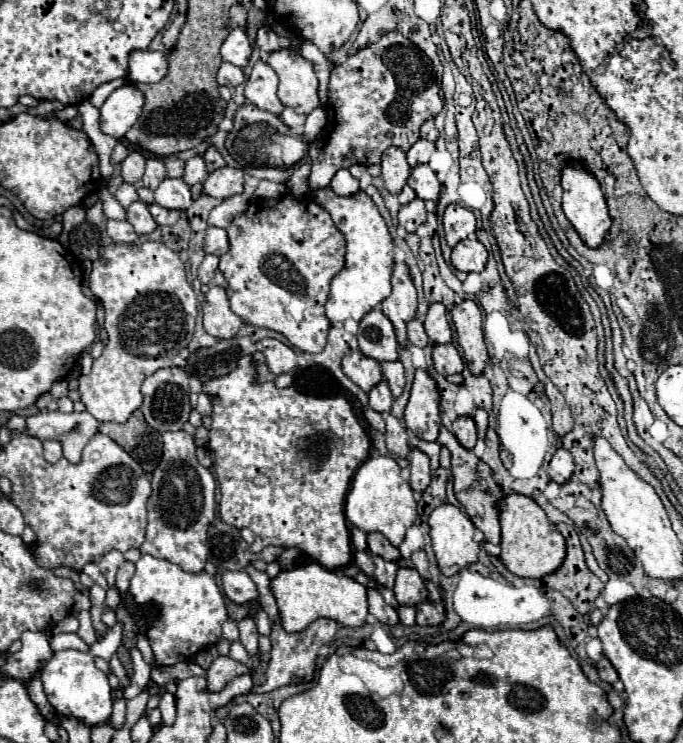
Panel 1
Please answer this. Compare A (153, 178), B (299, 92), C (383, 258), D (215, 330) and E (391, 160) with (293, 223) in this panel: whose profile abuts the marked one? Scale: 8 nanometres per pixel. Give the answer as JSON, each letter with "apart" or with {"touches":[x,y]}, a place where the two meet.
{"A":"apart","B":"apart","C":{"touches":[344,256]},"D":{"touches":[230,306]},"E":"apart"}

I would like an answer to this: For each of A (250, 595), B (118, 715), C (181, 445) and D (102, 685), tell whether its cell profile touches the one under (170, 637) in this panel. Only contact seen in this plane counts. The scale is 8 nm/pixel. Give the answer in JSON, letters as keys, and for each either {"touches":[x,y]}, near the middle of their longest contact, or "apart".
{"A":{"touches":[223,593]},"B":"apart","C":{"touches":[173,562]},"D":"apart"}

